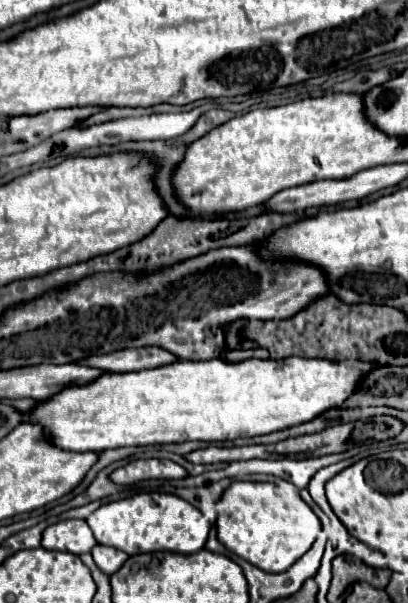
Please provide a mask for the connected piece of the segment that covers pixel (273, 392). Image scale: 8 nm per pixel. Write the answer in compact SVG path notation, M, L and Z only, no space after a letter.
M304 357L282 361L246 359L240 363L222 359L176 361L150 371L106 373L106 377L90 385L64 389L58 397L24 413L22 421L42 425L58 447L70 451L106 451L130 445L184 441L232 441L302 425L340 407L354 395L360 381L378 367L382 365L376 361Z

